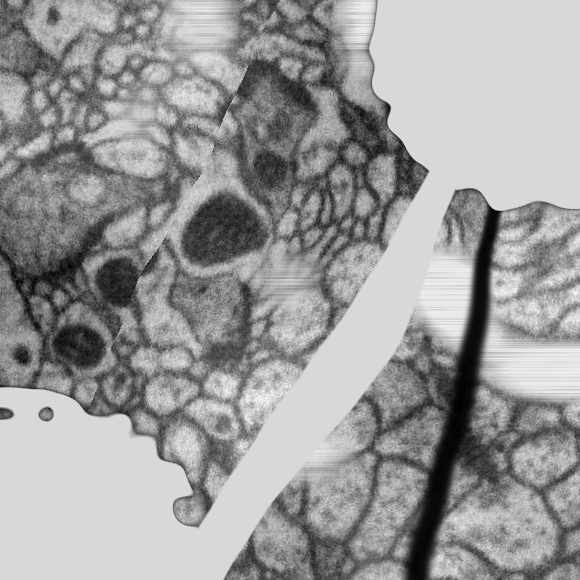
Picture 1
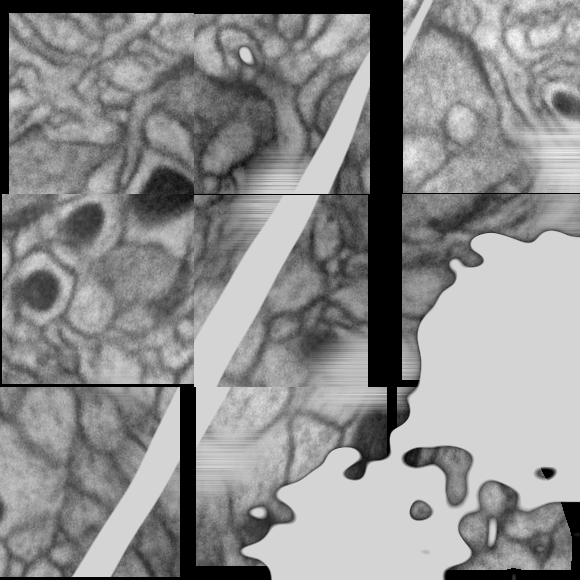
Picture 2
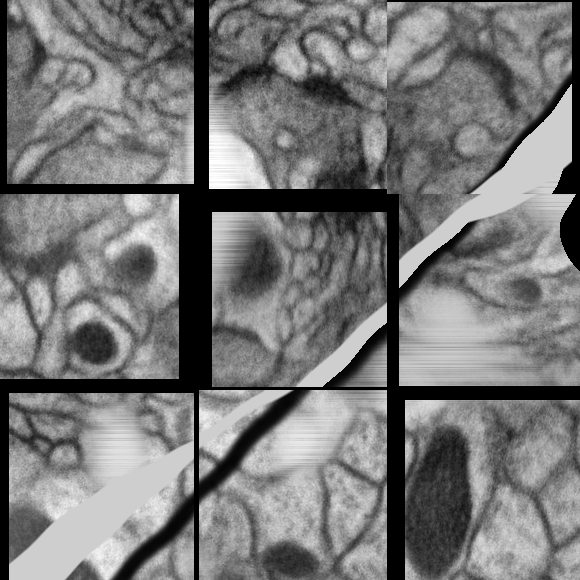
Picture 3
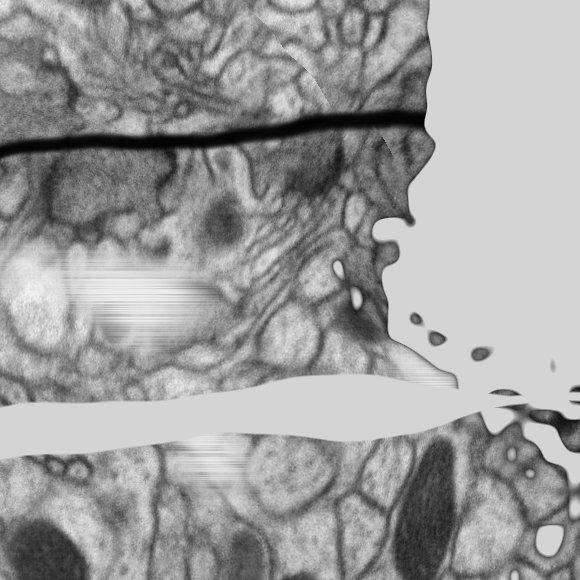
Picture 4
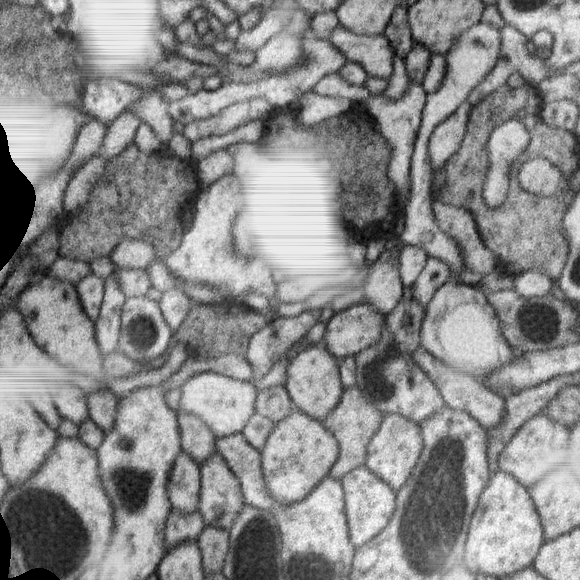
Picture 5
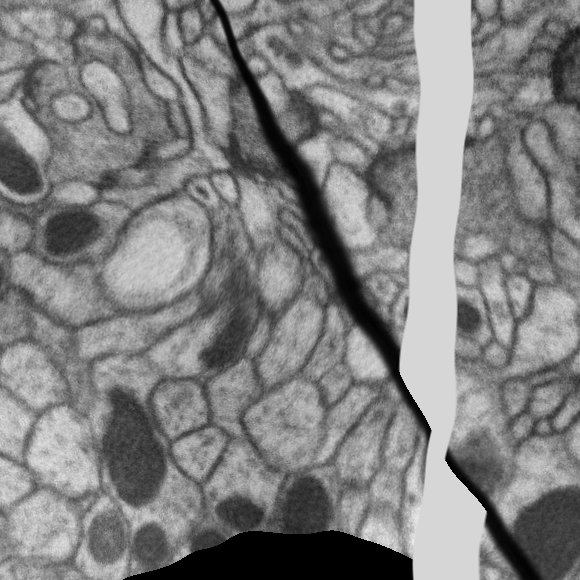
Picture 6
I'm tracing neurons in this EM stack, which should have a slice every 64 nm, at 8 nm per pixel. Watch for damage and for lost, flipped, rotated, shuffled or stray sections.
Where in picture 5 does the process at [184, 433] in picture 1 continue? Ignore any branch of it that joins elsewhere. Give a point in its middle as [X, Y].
[199, 440]

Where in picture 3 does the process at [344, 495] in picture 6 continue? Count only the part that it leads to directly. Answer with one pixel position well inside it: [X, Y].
[188, 563]

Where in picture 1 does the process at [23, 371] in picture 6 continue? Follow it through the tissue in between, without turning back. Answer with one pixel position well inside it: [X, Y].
[541, 461]

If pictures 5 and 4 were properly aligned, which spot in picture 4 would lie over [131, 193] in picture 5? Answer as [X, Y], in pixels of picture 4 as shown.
[116, 165]

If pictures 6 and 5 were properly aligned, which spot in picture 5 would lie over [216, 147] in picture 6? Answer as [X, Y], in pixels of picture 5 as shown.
[411, 214]

